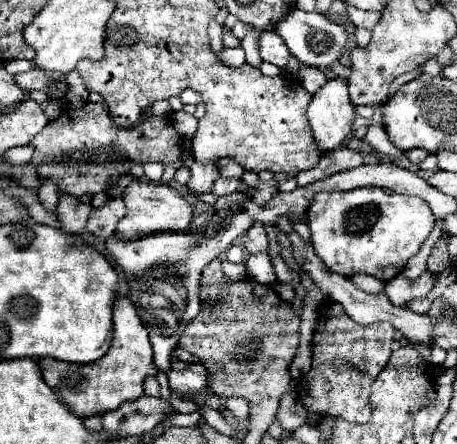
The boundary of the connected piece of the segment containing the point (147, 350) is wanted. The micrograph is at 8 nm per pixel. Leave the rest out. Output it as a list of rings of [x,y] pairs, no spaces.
[[[118,297],[114,303],[114,335],[112,335],[112,345],[110,351],[86,365],[78,363],[64,363],[58,359],[40,359],[42,375],[48,387],[56,391],[60,401],[78,417],[92,417],[92,415],[102,415],[106,411],[118,409],[120,403],[124,401],[134,401],[144,395],[142,383],[148,375],[156,375],[158,367],[154,365],[152,359],[152,345],[148,339],[148,331],[140,323],[136,315],[136,307],[130,299]]]

